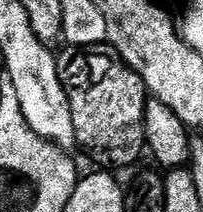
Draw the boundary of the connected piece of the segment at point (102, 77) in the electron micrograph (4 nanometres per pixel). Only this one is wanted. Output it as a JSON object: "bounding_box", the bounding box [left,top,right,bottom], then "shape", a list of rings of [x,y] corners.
{"bounding_box":[57,42,147,169],"shape":[[[106,42],[104,44],[96,44],[95,46],[79,46],[78,48],[72,46],[62,47],[62,52],[59,52],[57,56],[57,69],[59,70],[59,78],[63,82],[65,87],[65,93],[67,98],[71,102],[71,118],[75,122],[75,134],[77,135],[77,148],[80,151],[85,151],[91,159],[94,160],[94,165],[97,166],[108,166],[110,169],[113,168],[125,168],[128,164],[133,164],[141,156],[141,151],[146,151],[147,145],[145,142],[145,106],[147,103],[147,89],[145,83],[139,78],[139,74],[135,74],[135,70],[131,70],[121,60],[120,54],[115,51],[113,45]]]}

